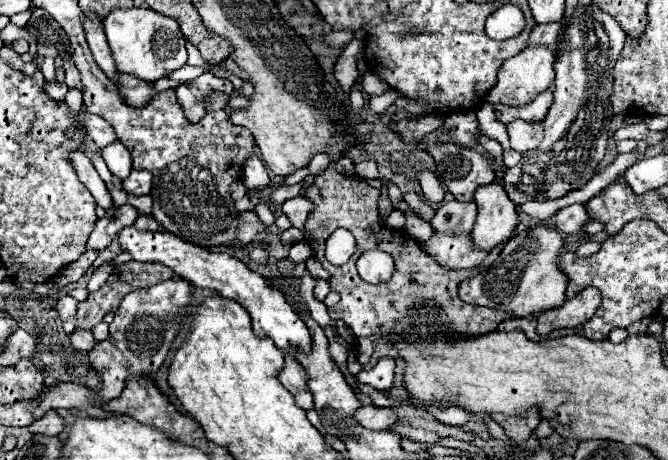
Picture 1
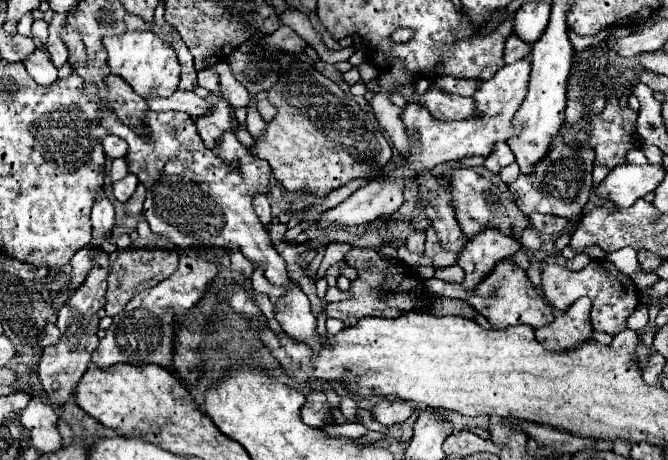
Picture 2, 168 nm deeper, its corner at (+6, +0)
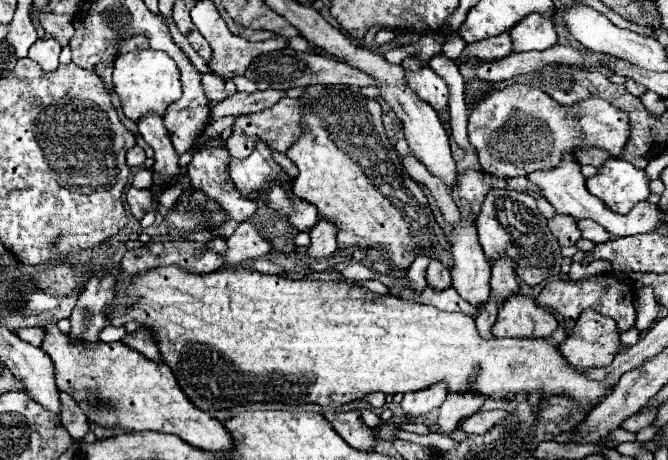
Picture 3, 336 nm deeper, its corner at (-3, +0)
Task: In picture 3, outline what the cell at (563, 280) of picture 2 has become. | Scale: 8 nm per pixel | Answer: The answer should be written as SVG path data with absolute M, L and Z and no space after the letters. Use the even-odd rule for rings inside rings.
M597 274L591 276L589 280L583 282L561 282L561 280L551 280L541 294L537 296L537 306L543 308L551 308L555 312L559 312L565 320L565 330L569 334L569 328L573 328L577 316L585 310L585 308L593 308L595 312L603 314L603 316L611 316L617 322L619 332L629 330L635 324L635 306L633 306L633 288L629 284L619 282L615 276L611 274Z

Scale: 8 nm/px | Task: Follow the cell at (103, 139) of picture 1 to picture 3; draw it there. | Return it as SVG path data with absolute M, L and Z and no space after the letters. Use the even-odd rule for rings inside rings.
M133 146L133 148L127 152L127 164L129 164L131 168L139 168L139 166L143 166L143 162L145 162L145 152L143 152L143 148L141 148L141 146Z

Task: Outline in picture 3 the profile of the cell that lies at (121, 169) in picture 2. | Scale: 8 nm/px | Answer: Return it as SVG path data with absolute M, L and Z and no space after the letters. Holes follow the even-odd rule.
M139 170L133 176L133 186L135 188L151 188L153 186L153 172L151 170Z

